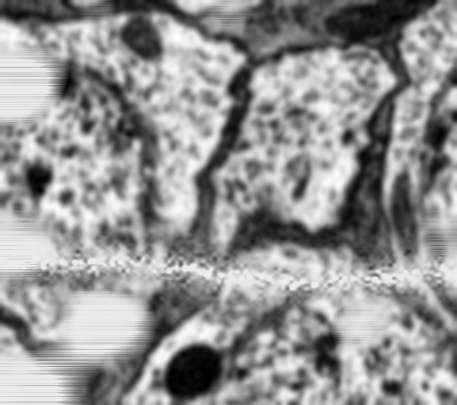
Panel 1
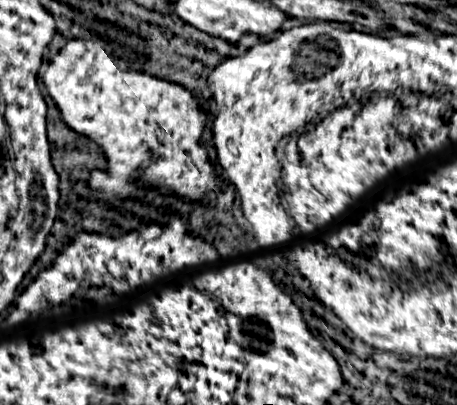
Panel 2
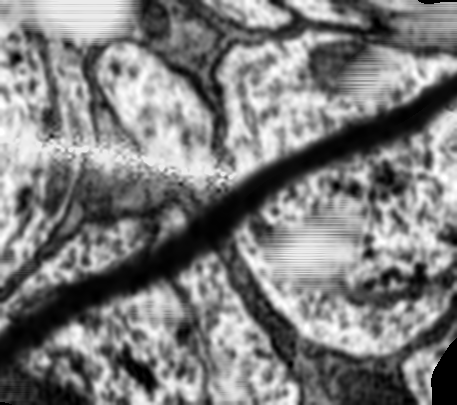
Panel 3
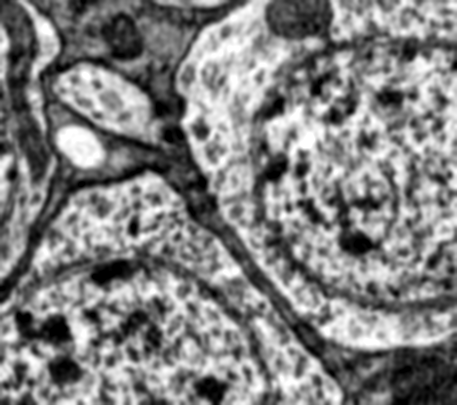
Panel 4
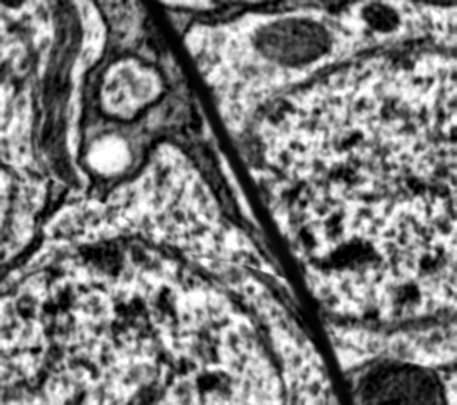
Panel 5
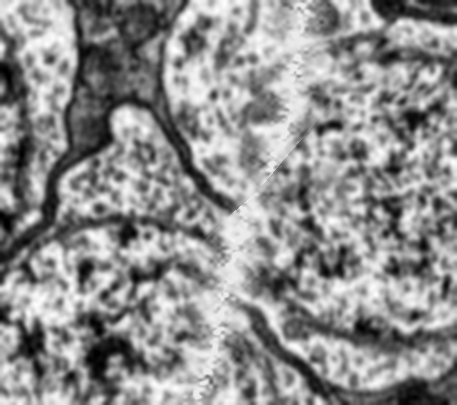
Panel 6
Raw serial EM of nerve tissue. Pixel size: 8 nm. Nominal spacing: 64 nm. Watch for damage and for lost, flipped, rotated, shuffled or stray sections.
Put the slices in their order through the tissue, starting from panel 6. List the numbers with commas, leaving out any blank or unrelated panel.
6, 5, 4, 3, 2, 1

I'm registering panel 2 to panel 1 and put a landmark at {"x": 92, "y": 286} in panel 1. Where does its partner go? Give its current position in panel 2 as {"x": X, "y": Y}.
{"x": 378, "y": 271}

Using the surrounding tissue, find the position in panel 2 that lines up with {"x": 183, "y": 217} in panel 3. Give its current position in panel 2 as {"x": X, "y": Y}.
{"x": 164, "y": 192}

